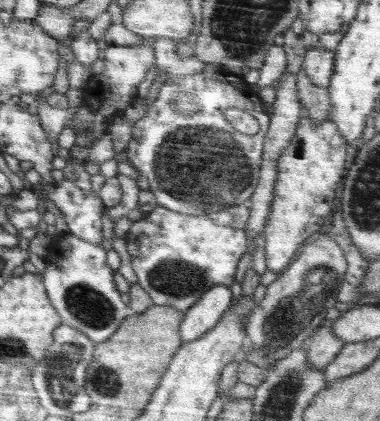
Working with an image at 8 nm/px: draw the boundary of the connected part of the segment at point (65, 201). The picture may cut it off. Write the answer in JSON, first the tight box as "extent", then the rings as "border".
{"extent":[48,178,108,243],"border":[[[68,178],[57,183],[48,196],[65,215],[71,233],[86,241],[104,243],[104,211],[108,208],[102,196],[87,192]]]}

